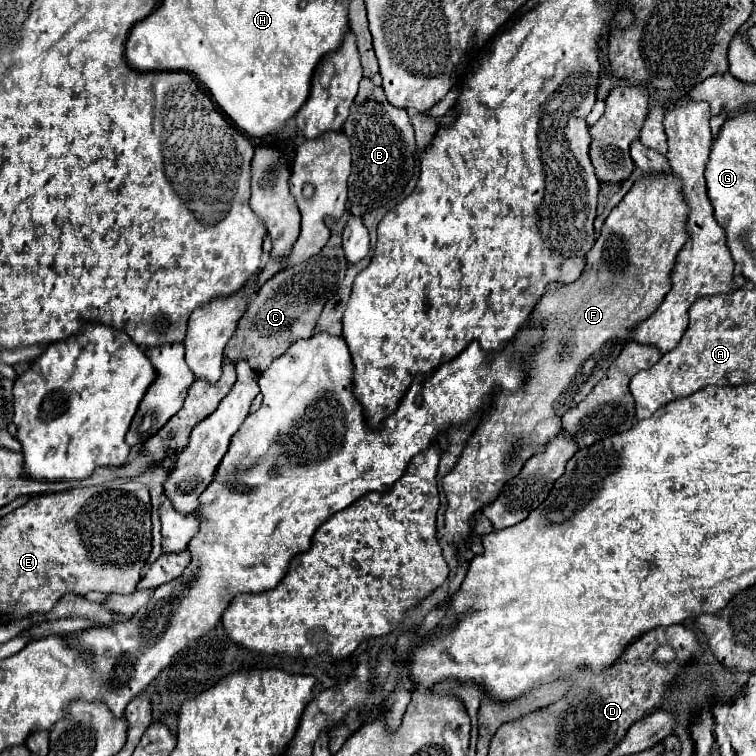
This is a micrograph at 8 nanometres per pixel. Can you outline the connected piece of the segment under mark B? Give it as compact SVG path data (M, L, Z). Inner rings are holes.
M361 79L359 93L353 101L343 133L349 137L353 147L353 171L349 175L349 209L353 215L363 215L389 203L403 191L403 187L411 179L415 169L413 125L405 109L391 107L381 87L375 87L369 79Z

